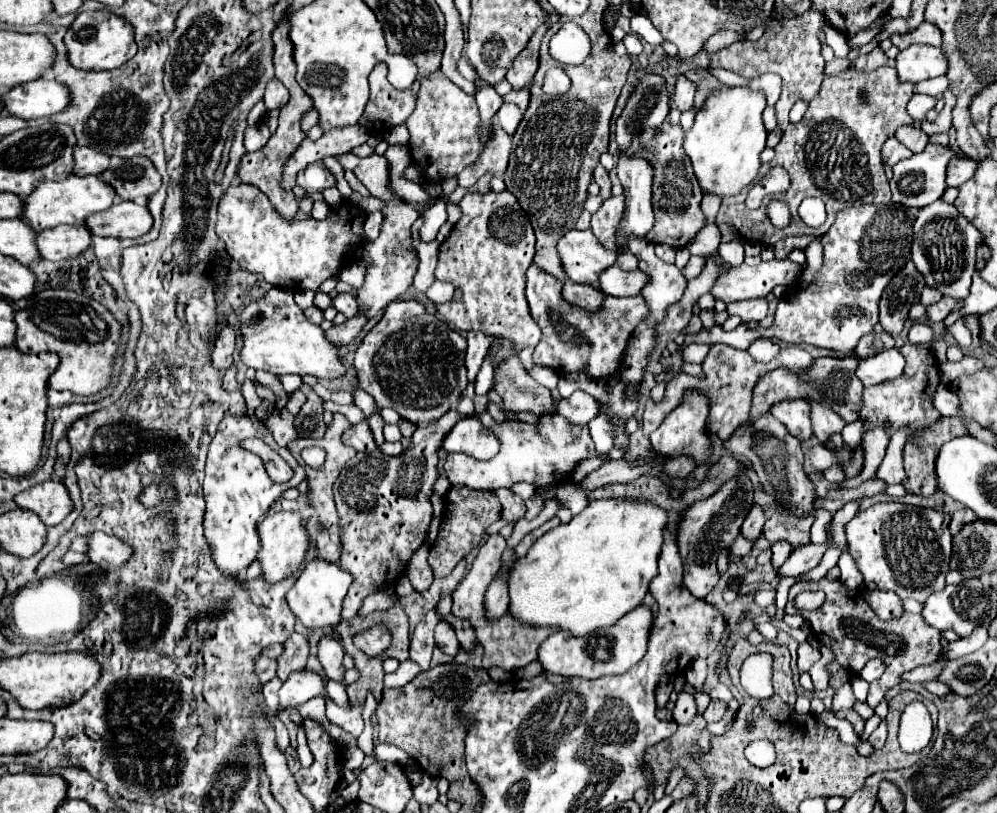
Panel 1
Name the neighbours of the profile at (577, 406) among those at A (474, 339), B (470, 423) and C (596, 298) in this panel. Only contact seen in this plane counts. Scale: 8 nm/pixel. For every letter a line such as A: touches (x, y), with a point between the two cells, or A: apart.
A: apart
B: apart
C: apart

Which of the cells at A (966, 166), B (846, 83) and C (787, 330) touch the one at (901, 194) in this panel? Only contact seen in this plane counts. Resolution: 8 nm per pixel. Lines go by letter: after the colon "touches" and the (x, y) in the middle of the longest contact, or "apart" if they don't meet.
A: touches (946, 170)
B: touches (890, 191)
C: touches (903, 204)

